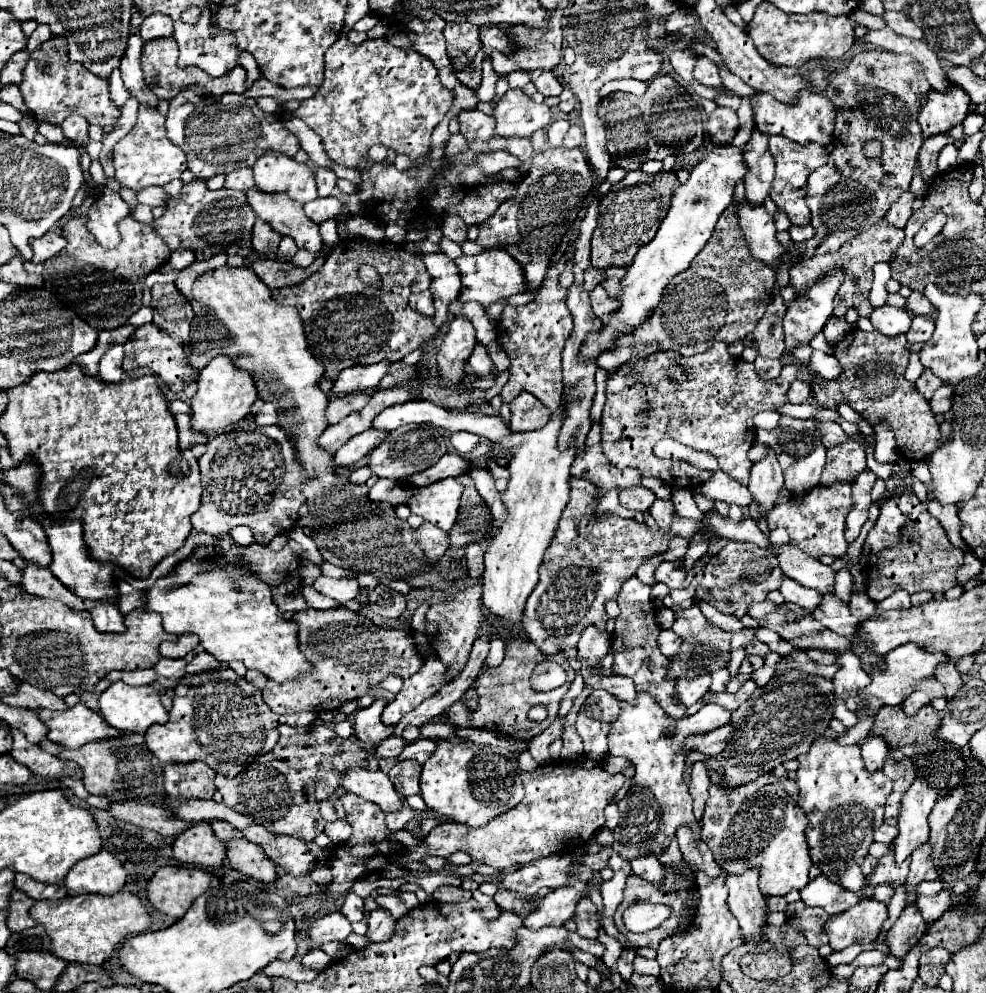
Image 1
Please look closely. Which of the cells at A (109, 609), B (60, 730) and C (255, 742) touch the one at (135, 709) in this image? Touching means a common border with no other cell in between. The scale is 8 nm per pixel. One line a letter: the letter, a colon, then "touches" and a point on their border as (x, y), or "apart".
A: apart
B: touches (109, 723)
C: touches (158, 724)

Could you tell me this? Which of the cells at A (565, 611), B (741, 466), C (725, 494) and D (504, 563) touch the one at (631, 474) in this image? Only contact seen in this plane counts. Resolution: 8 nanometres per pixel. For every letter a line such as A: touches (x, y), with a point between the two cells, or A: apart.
A: touches (586, 479)
B: touches (612, 461)
C: apart
D: touches (571, 465)

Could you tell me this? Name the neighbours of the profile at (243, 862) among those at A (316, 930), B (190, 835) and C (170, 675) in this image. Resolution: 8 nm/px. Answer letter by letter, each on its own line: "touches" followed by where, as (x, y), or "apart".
A: apart
B: touches (226, 853)
C: apart

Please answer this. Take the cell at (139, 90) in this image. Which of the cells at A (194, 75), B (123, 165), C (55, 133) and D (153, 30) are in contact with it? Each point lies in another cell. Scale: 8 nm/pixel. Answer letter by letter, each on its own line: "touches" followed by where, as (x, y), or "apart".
A: touches (143, 75)
B: touches (148, 106)
C: apart
D: touches (141, 36)

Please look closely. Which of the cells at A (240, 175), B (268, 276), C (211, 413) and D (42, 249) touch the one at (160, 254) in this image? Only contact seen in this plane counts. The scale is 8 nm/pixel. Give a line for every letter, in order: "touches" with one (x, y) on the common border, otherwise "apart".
A: apart
B: apart
C: apart
D: touches (61, 250)

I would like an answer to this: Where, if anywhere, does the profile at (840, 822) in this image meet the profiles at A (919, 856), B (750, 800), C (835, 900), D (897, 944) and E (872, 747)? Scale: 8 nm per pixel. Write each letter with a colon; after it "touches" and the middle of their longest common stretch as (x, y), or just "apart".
A: apart
B: touches (807, 822)
C: touches (838, 883)
D: apart
E: touches (864, 762)

